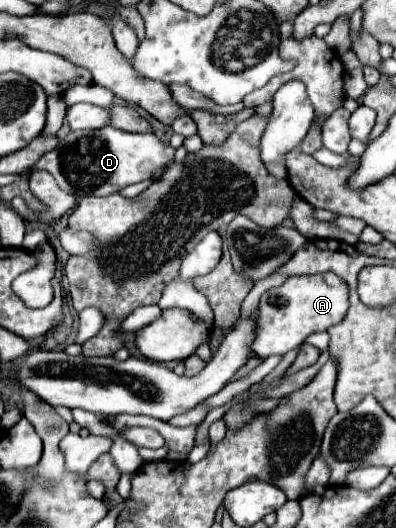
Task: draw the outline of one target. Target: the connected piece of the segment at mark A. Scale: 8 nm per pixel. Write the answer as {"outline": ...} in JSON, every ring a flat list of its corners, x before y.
{"outline":[[336,274,292,276,282,286,268,290,258,306,258,336,252,350,260,358,286,354,300,348,300,344,314,332,326,332,338,324,348,310,348,286]]}

